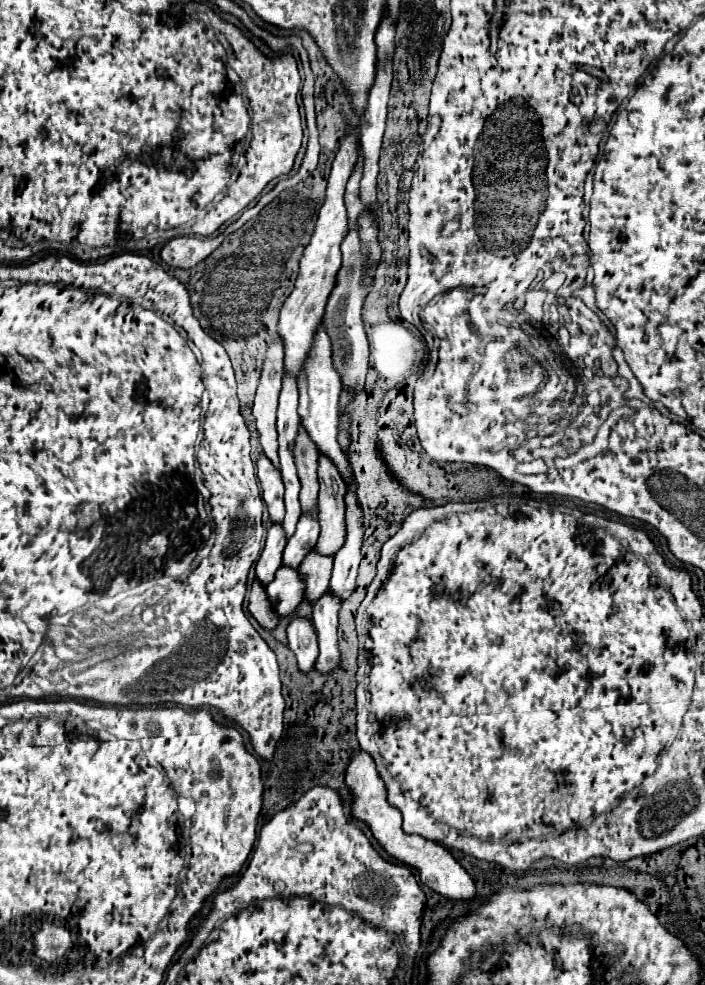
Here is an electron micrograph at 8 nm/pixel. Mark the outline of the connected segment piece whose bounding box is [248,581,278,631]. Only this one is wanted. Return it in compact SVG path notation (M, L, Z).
M256 581L248 589L248 611L264 629L268 629L268 631L276 629L276 625L278 625L276 611L272 611L272 603L268 603L268 599L264 595L264 587L260 587L260 583L256 583Z

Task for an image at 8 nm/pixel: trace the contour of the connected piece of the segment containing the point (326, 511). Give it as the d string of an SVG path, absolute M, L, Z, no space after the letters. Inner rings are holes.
M320 455L320 495L318 495L318 523L320 535L314 545L314 551L326 557L334 557L336 551L344 545L346 537L346 485L340 479L336 467L332 467L330 459Z

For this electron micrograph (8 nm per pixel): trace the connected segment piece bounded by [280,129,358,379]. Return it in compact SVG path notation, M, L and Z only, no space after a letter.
M358 129L348 131L348 137L342 141L338 155L332 163L332 173L328 179L328 191L326 191L326 203L320 209L316 229L312 235L310 245L304 249L304 255L300 259L300 273L294 283L292 293L282 305L280 311L280 337L284 343L284 371L298 379L298 375L304 369L304 363L314 347L314 335L320 325L320 317L324 315L326 299L334 287L336 273L342 263L340 255L340 243L344 239L344 231L348 231L346 225L346 207L344 207L344 187L348 181L348 175L352 175L352 163L356 163L356 141L358 141Z

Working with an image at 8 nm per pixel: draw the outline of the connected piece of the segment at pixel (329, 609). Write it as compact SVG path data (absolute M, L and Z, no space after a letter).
M322 595L314 603L312 611L312 625L318 637L318 657L314 669L322 675L334 671L340 665L340 649L338 649L338 611L340 599L334 595Z

